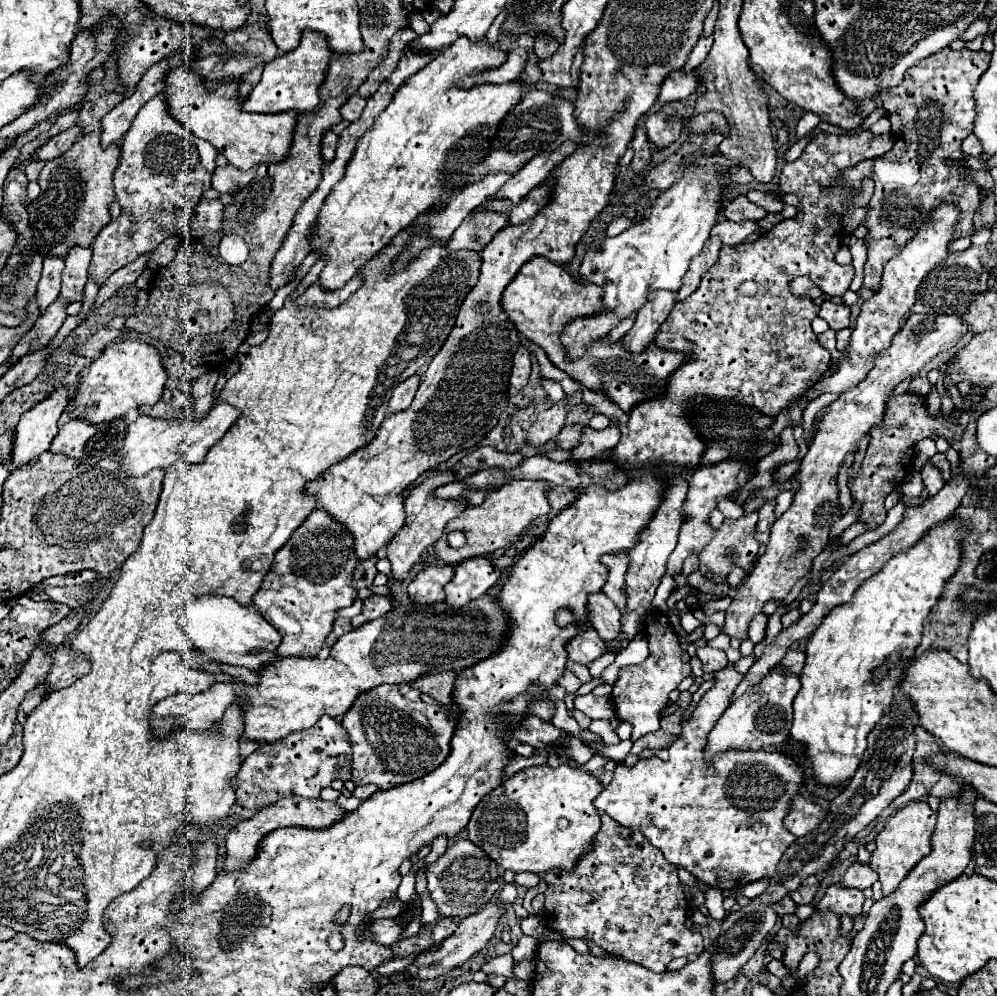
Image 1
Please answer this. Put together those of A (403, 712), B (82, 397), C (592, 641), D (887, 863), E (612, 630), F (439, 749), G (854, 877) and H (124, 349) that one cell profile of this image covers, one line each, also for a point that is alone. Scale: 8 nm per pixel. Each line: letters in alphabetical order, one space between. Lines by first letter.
A F
B H
C
D
E
G

